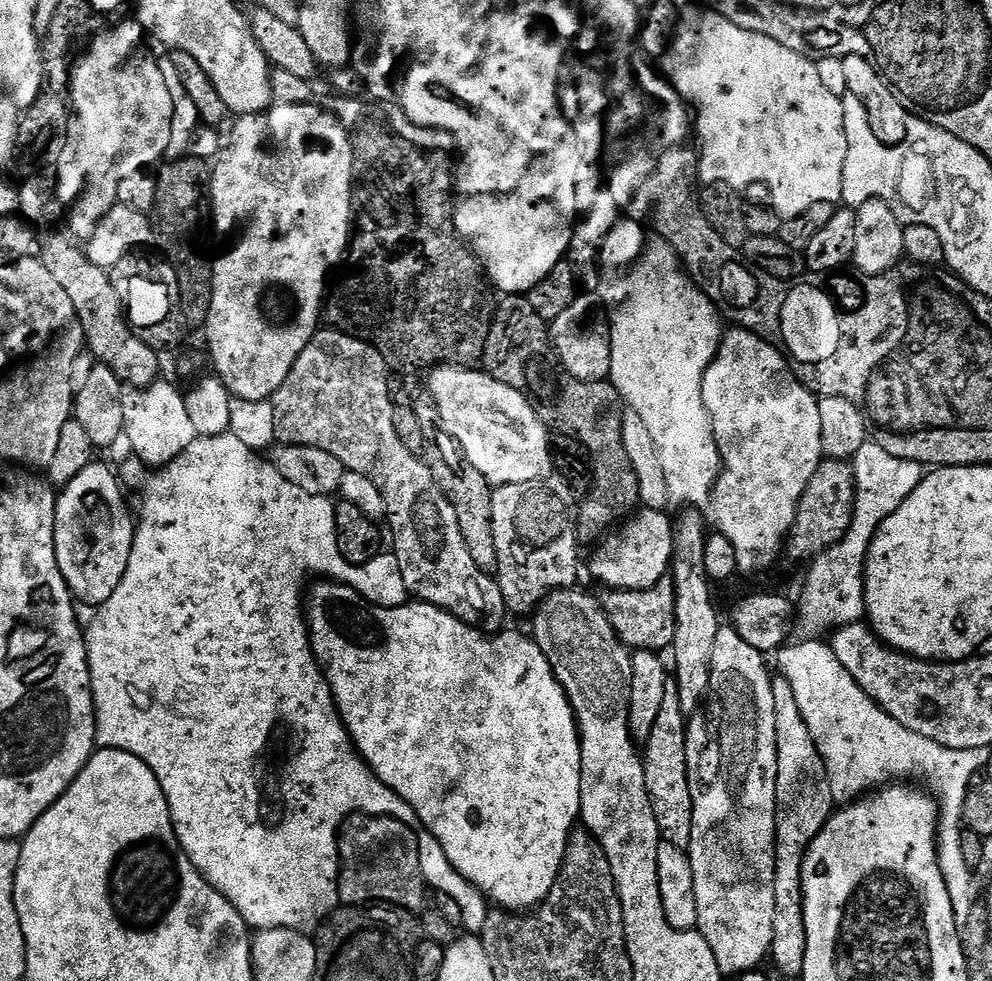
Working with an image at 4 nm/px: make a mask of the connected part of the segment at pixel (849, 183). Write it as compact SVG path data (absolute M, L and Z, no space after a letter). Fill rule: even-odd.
M851 94L844 96L844 133L846 134L846 160L842 166L842 201L847 207L855 210L861 208L867 200L881 200L892 198L896 194L896 180L898 168L886 160L886 144L883 144L873 134L868 125L868 115L862 106Z

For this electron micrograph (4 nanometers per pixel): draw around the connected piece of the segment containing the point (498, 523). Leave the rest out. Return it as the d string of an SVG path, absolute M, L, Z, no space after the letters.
M553 474L538 482L502 484L492 494L492 529L494 546L498 550L498 566L494 579L500 585L505 609L531 613L550 592L573 587L580 572L580 552L576 538L578 497L570 490L563 476Z

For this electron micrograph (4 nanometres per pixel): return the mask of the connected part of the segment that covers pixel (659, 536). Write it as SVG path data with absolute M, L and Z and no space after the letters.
M639 509L596 547L590 572L607 589L649 589L669 573L673 556L673 519L663 511Z

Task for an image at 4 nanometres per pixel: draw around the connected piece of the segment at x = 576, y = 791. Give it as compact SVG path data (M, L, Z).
M316 582L316 584L307 589L306 592L306 623L308 625L308 635L312 646L312 653L316 655L316 663L319 664L324 677L328 679L328 685L332 691L332 697L336 700L336 711L340 713L340 721L344 723L344 729L348 735L352 737L353 745L363 763L370 769L373 776L389 787L395 795L402 797L405 802L412 807L415 812L415 819L424 823L423 831L428 832L437 839L441 844L442 850L445 851L446 858L449 859L454 870L461 875L461 878L468 880L481 893L495 905L497 909L507 910L512 914L520 914L525 910L535 909L550 894L550 890L554 886L554 882L560 873L560 867L564 861L566 854L566 846L568 845L568 837L572 835L580 820L580 767L582 766L582 754L580 753L580 731L576 728L576 715L572 713L570 702L566 698L566 694L562 690L562 686L556 681L556 675L552 673L550 662L546 662L546 654L542 654L542 650L532 639L531 635L520 632L501 631L499 634L492 635L481 632L479 628L460 620L454 614L450 614L446 610L442 610L433 604L425 604L423 602L405 602L398 605L395 610L391 608L382 608L375 604L368 603L359 592L355 592L350 584L342 584L339 582Z

